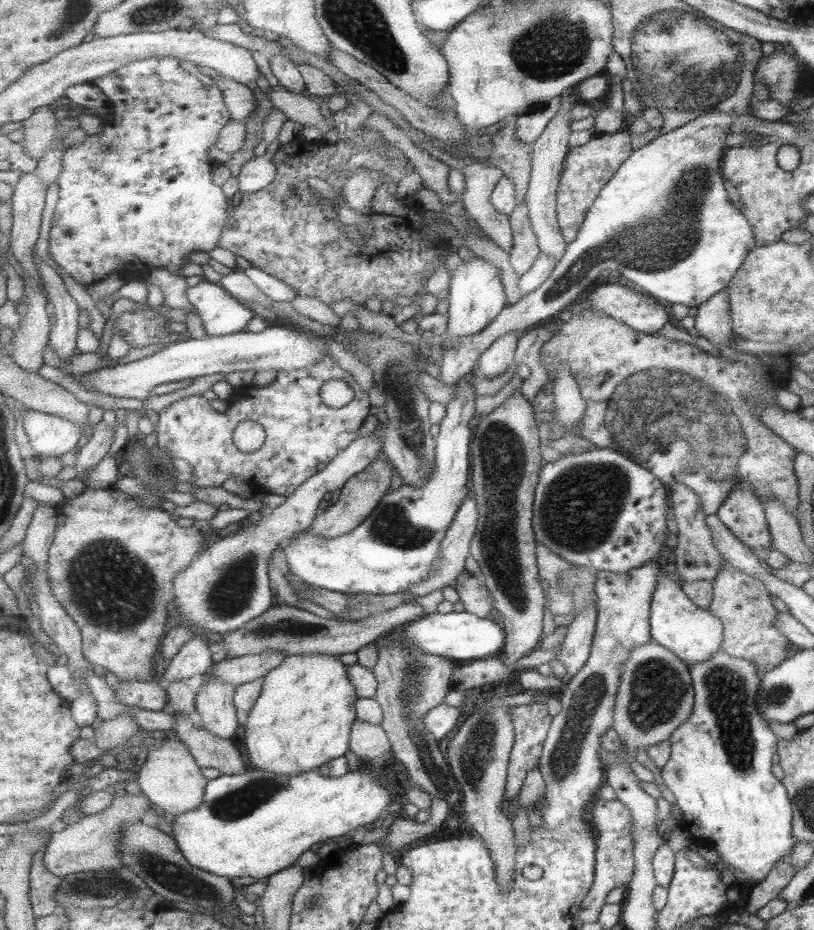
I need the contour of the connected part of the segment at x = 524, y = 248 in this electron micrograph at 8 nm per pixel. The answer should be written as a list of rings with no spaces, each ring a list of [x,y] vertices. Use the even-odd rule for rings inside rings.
[[[528,200],[513,212],[512,222],[516,245],[511,252],[511,257],[515,269],[523,276],[536,264],[543,253],[540,238],[534,228]]]

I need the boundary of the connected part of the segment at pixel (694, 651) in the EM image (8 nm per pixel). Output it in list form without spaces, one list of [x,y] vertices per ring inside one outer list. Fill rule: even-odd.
[[[660,564],[660,578],[653,592],[650,613],[651,638],[671,650],[690,668],[694,663],[704,662],[717,652],[723,639],[722,621],[709,610],[696,606],[674,580],[668,578],[666,564]]]

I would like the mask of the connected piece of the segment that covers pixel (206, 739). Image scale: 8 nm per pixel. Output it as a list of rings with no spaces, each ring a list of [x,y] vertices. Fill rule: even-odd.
[[[188,713],[174,715],[177,718],[175,731],[192,749],[192,754],[204,768],[218,768],[226,774],[245,772],[244,756],[232,740],[215,735],[205,726],[198,727]]]

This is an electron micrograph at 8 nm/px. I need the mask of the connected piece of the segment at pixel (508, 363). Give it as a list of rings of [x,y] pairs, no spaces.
[[[514,331],[498,338],[496,342],[482,355],[480,365],[481,374],[488,378],[499,377],[508,372],[516,360],[518,344],[522,334]]]

